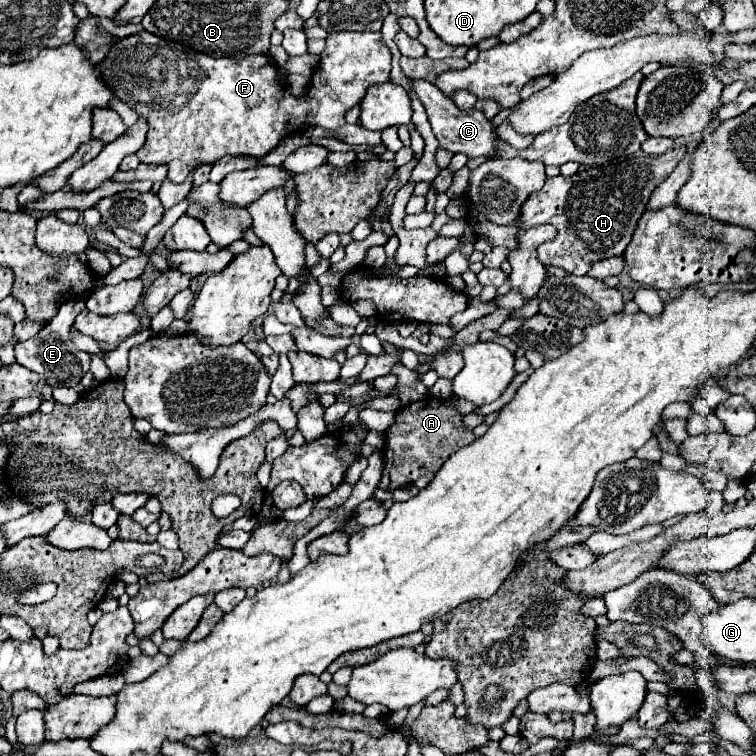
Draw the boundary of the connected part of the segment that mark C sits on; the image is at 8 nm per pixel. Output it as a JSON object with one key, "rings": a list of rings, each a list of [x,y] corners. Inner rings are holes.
{"rings":[[[409,79],[411,83],[411,91],[419,97],[419,101],[425,105],[427,115],[429,115],[429,123],[433,127],[433,133],[439,141],[441,149],[447,149],[451,153],[465,153],[467,157],[477,157],[477,155],[493,155],[495,153],[495,129],[491,127],[489,119],[483,115],[483,111],[477,109],[469,109],[469,111],[461,111],[455,107],[455,103],[443,95],[433,83],[425,81],[425,79]]]}

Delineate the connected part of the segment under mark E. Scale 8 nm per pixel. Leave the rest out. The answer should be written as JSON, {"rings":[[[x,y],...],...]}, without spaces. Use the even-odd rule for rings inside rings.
{"rings":[[[67,301],[59,307],[59,313],[55,315],[55,319],[51,319],[41,331],[39,335],[31,337],[29,341],[21,341],[15,345],[15,359],[19,365],[41,373],[47,377],[47,383],[51,387],[73,387],[77,385],[83,375],[89,371],[91,365],[91,353],[79,351],[71,339],[69,339],[69,327],[73,325],[75,317],[85,309],[83,301]]]}

